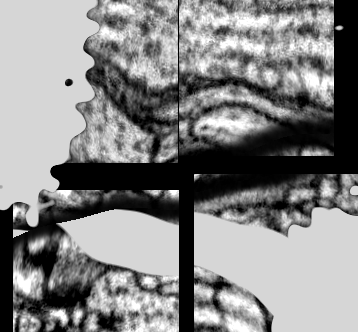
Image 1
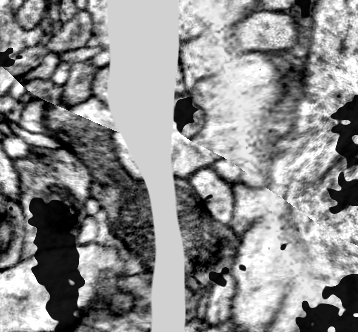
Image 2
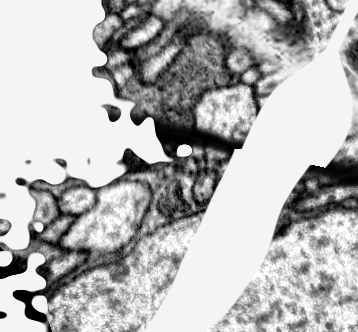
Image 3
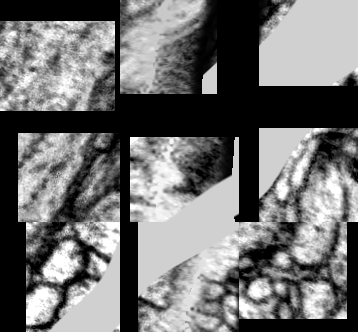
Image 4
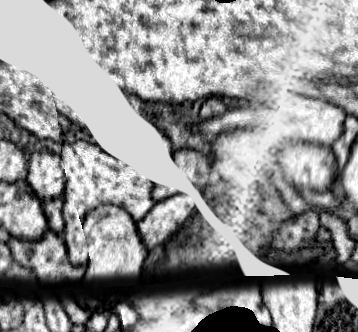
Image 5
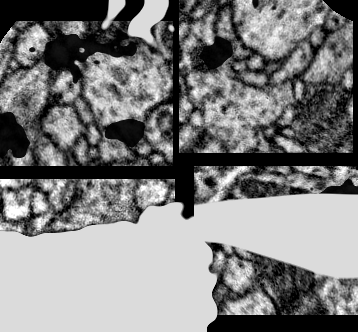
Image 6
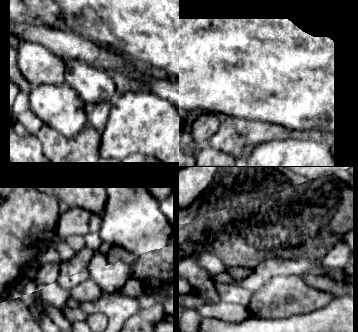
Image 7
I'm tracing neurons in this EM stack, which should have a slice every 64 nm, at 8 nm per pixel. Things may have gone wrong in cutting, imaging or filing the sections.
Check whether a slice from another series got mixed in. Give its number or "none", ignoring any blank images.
6

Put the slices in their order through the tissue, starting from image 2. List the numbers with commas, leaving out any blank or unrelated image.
2, 5, 1, 4, 7, 3

